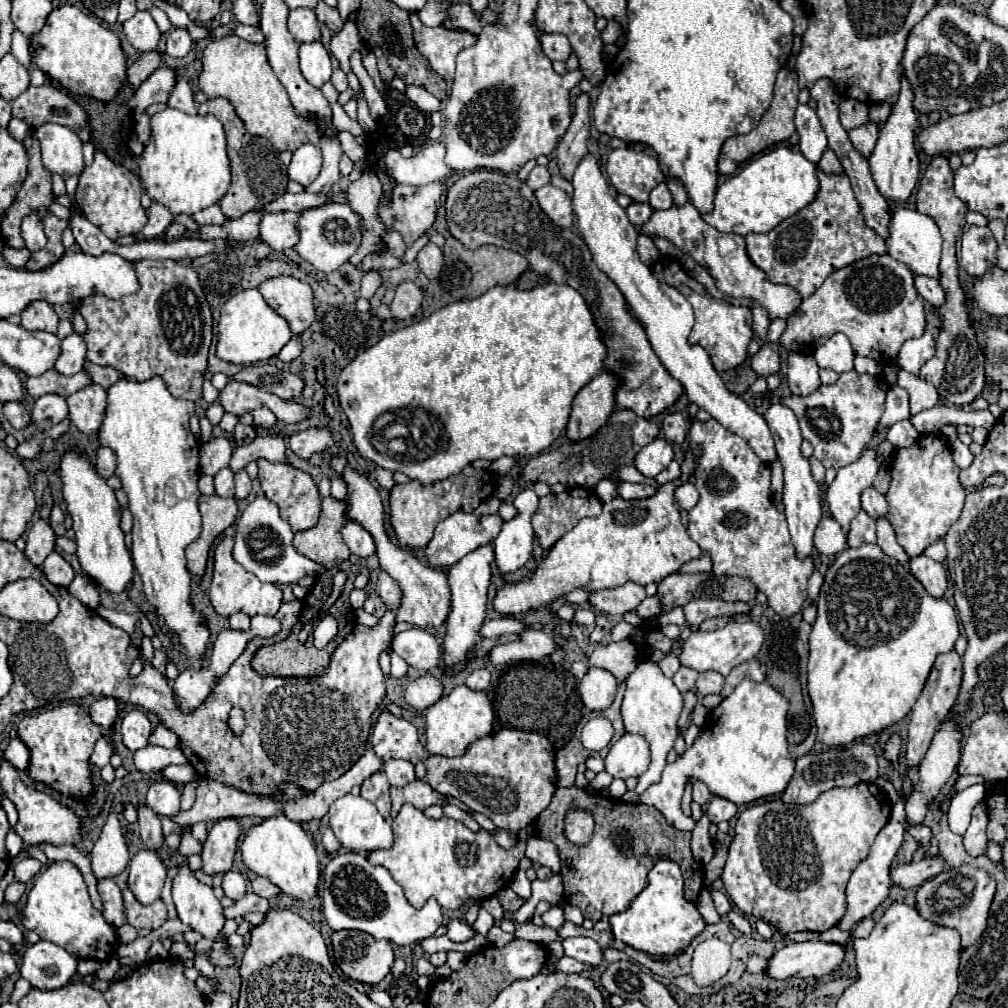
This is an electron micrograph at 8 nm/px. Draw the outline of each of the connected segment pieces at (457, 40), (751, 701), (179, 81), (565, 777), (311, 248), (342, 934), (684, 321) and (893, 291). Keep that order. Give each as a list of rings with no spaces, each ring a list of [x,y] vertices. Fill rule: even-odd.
[[[416,12],[410,14],[410,24],[414,28],[414,44],[418,52],[430,62],[430,66],[444,78],[454,78],[454,60],[460,50],[474,46],[476,36],[470,32],[450,32],[442,26],[424,26]]]
[[[742,680],[734,692],[708,714],[706,726],[694,744],[688,746],[676,762],[664,766],[660,782],[648,786],[640,802],[658,808],[674,828],[692,830],[690,818],[680,810],[680,800],[688,782],[704,782],[712,796],[730,800],[738,806],[784,792],[795,772],[796,761],[788,750],[787,712],[788,700],[768,682],[758,684],[754,680]]]
[[[176,76],[176,84],[170,92],[170,98],[168,98],[168,108],[178,108],[186,114],[196,114],[198,108],[192,100],[192,90],[188,86],[188,82],[184,80],[184,76]]]
[[[580,728],[572,736],[572,740],[556,752],[556,774],[558,774],[558,786],[574,786],[576,780],[576,768],[580,762],[586,762],[592,754],[580,744]]]
[[[326,204],[320,208],[306,210],[300,214],[294,226],[300,234],[300,240],[294,250],[300,258],[304,258],[316,270],[322,272],[334,272],[344,262],[348,262],[348,258],[356,252],[362,240],[362,234],[358,230],[358,214],[348,204]]]
[[[338,930],[332,934],[332,946],[340,970],[358,982],[374,986],[394,964],[392,944],[388,940],[376,940],[366,932]]]
[[[590,154],[584,156],[584,160],[578,164],[572,176],[572,184],[574,184],[574,196],[572,196],[574,214],[578,218],[578,228],[582,232],[582,238],[586,240],[594,256],[594,264],[624,294],[630,310],[642,322],[648,342],[652,350],[656,352],[656,356],[660,358],[662,366],[670,372],[672,378],[676,378],[684,386],[690,402],[694,402],[698,408],[704,408],[712,418],[716,418],[730,432],[748,440],[756,456],[762,462],[770,464],[776,458],[776,450],[774,450],[774,440],[766,420],[758,412],[754,412],[740,396],[728,392],[722,378],[716,374],[706,350],[698,344],[688,342],[690,330],[694,326],[694,310],[690,302],[676,288],[652,276],[650,268],[642,264],[642,260],[638,258],[638,252],[636,252],[638,232],[632,226],[632,222],[626,218],[624,208],[610,194],[610,188],[594,156]]]
[[[872,254],[834,270],[810,298],[802,300],[798,312],[788,316],[788,328],[780,336],[780,344],[786,350],[812,354],[834,334],[842,332],[848,336],[854,354],[888,364],[908,338],[924,334],[924,326],[924,302],[918,298],[910,268],[890,254]]]

